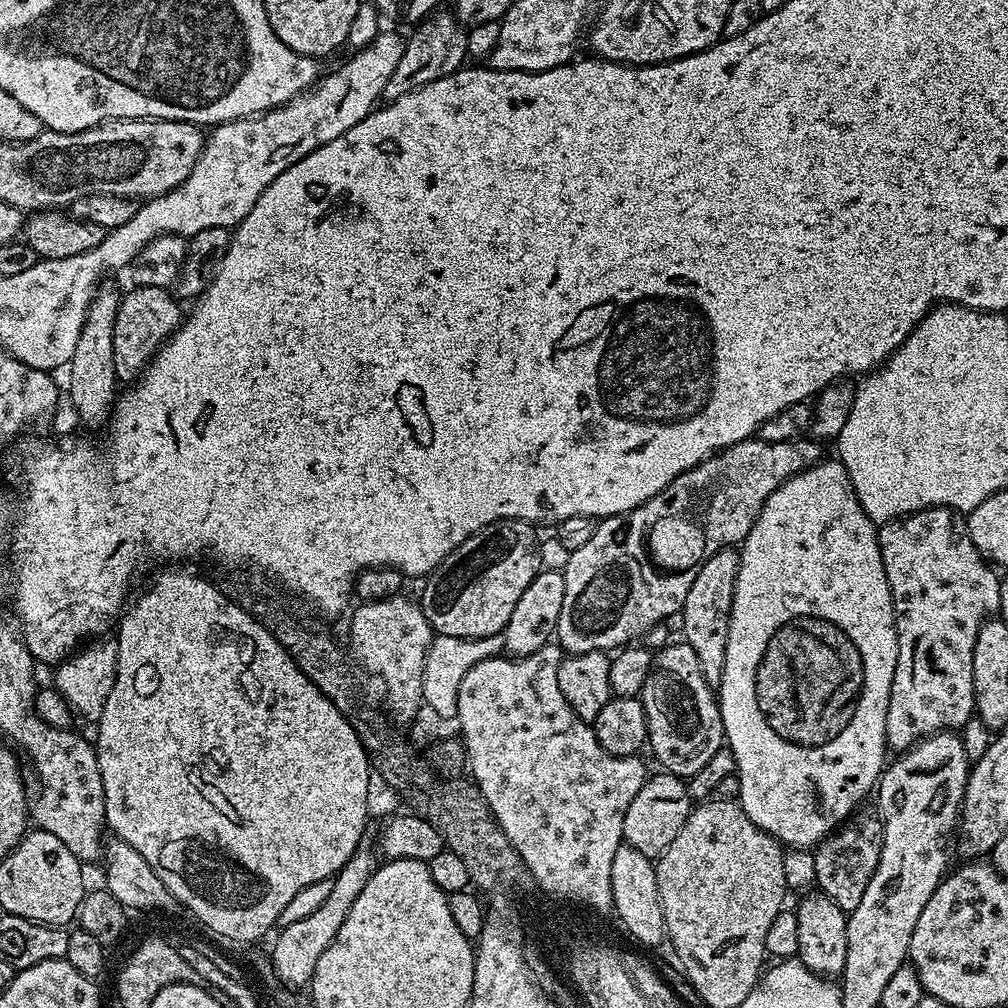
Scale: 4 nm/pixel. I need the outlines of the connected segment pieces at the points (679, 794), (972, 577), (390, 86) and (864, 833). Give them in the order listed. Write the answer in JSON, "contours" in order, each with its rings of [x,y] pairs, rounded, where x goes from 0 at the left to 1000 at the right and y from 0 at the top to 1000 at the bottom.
{"contours":[[[[658,764],[644,769],[639,775],[637,784],[629,788],[629,796],[625,796],[619,813],[618,836],[629,839],[631,843],[637,843],[637,847],[653,851],[669,835],[673,823],[681,819],[681,812],[686,808],[688,795],[683,787],[682,777],[676,771],[670,770],[668,766]]],[[[917,504],[892,516],[883,516],[872,525],[871,531],[879,573],[883,577],[891,633],[891,661],[887,665],[883,700],[879,704],[879,732],[881,742],[892,748],[918,730],[955,723],[957,716],[965,713],[968,701],[966,637],[976,616],[992,606],[992,571],[966,542],[959,515],[944,504]]],[[[430,15],[416,25],[417,28],[408,37],[404,37],[401,53],[391,73],[387,73],[387,81],[383,81],[380,98],[382,100],[394,99],[399,93],[407,93],[427,81],[448,71],[457,70],[461,66],[460,60],[465,59],[463,50],[463,31],[458,27],[451,15]]],[[[850,804],[808,842],[809,880],[830,897],[838,907],[844,907],[847,899],[855,895],[859,878],[871,863],[871,851],[875,851],[877,814],[868,805]]]]}

